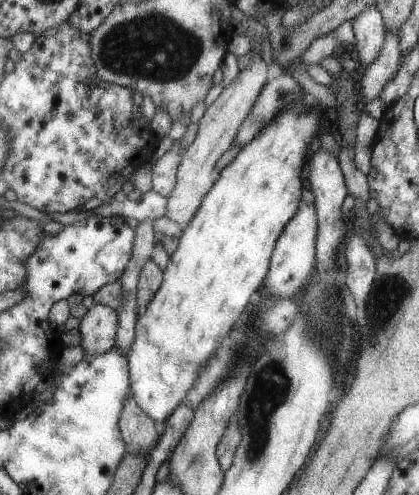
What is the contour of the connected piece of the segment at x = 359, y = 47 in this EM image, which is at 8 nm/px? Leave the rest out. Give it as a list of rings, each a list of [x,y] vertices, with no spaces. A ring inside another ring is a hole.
[[[365,7],[353,20],[352,42],[356,46],[356,51],[360,63],[366,68],[374,61],[374,58],[381,50],[385,30],[381,13],[373,7]]]

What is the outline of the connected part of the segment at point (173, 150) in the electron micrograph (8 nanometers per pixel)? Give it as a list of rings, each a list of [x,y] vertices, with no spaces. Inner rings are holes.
[[[174,141],[171,148],[160,158],[153,161],[151,166],[150,188],[162,197],[166,197],[176,183],[176,170],[182,159],[182,146]]]

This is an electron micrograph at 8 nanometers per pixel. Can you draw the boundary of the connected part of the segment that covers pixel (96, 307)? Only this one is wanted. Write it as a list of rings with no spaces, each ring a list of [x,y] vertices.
[[[93,303],[79,321],[79,346],[85,357],[107,352],[115,344],[117,313],[108,306]]]

